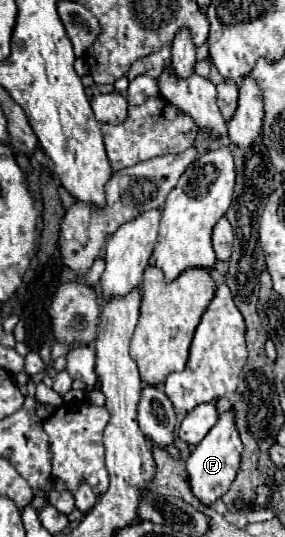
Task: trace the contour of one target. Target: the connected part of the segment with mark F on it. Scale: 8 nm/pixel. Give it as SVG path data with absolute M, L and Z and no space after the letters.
M227 410L219 416L217 424L207 432L207 436L197 446L193 446L193 452L187 460L191 490L203 504L213 504L229 490L233 478L237 476L241 454L243 454L243 442L235 428L235 410Z

